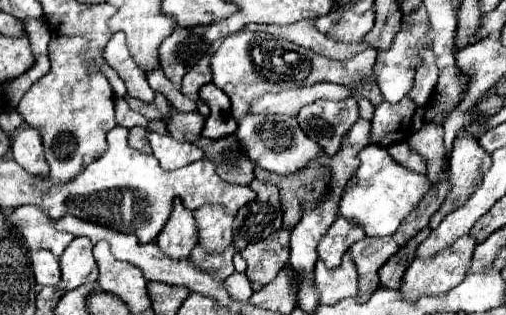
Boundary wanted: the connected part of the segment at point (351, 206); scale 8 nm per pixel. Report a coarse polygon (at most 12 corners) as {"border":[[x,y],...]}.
{"border":[[385,147],[359,153],[339,213],[369,237],[393,235],[427,193],[425,175]]}

